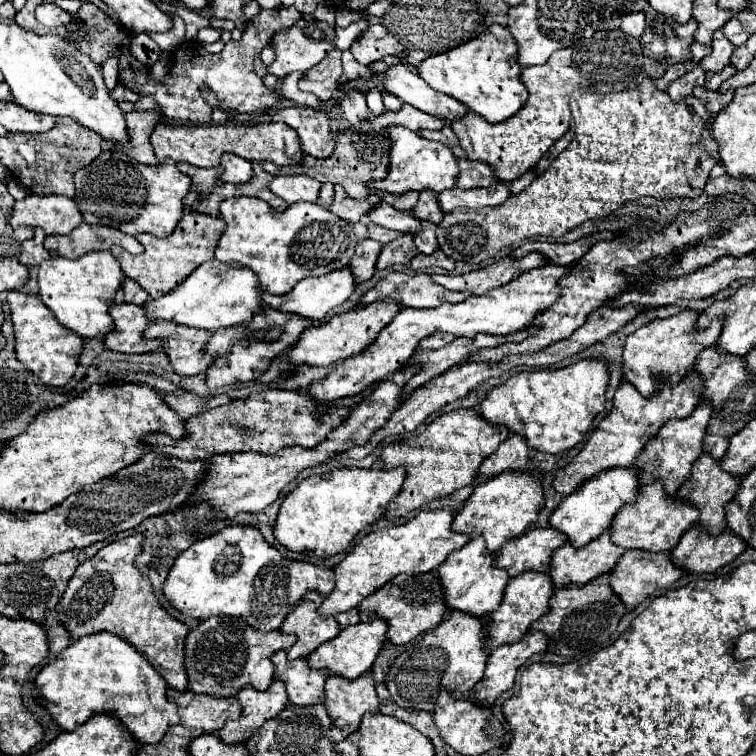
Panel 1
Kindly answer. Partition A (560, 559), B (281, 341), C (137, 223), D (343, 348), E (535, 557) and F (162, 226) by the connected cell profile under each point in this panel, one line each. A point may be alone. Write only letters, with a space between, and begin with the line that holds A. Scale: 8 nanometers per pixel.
A
B
C F
D
E

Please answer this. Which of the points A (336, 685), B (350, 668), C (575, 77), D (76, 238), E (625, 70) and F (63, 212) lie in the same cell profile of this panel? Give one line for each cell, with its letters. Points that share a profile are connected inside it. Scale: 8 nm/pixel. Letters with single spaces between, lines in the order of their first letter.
A
B
C E
D
F

